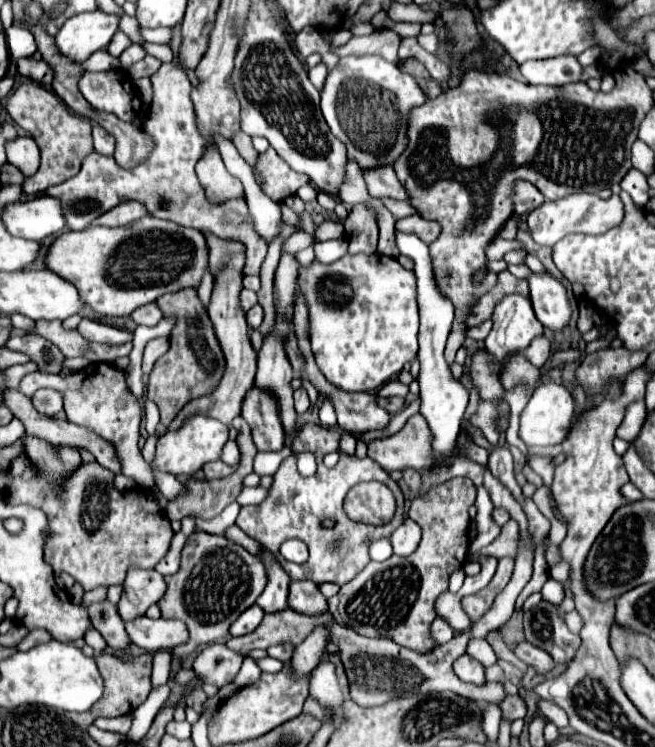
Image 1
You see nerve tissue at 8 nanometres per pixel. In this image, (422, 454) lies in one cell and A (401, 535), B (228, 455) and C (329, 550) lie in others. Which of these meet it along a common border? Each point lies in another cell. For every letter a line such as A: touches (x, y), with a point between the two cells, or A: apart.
A: apart
B: apart
C: touches (378, 464)

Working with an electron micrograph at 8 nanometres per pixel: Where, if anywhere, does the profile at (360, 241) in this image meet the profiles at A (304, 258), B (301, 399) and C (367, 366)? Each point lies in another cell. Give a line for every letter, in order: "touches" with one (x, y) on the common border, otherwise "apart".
A: apart
B: apart
C: touches (361, 253)

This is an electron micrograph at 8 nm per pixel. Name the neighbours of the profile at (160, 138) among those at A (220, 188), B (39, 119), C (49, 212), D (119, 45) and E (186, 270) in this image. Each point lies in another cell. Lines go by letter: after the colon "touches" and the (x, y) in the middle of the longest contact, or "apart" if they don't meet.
A: touches (202, 184)
B: touches (79, 169)
C: touches (62, 205)
D: apart
E: touches (176, 223)

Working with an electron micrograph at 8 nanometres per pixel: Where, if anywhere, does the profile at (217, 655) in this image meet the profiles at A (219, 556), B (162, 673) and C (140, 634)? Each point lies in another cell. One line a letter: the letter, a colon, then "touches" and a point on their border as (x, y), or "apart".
A: touches (205, 646)
B: apart
C: apart

